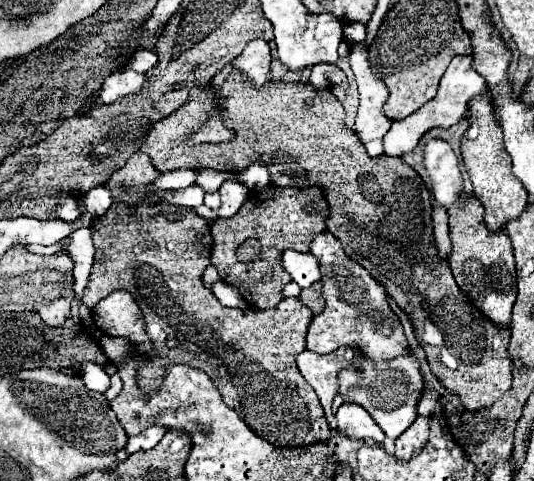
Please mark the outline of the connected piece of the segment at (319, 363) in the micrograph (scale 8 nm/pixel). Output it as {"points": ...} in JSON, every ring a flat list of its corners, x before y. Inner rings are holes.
{"points":[[339,347,327,355,317,355,311,351,303,351,301,355,297,355,299,371,307,379,307,383,315,389,315,393,325,409,325,417,333,431,337,431,335,415,331,411,331,403,339,391,337,375,339,375,339,371,349,367,353,359,355,359,355,351,351,347]]}

